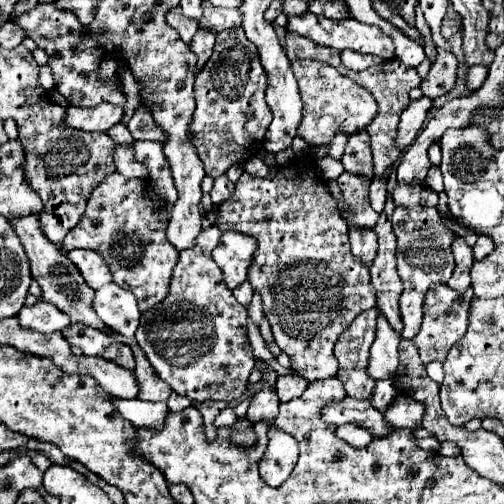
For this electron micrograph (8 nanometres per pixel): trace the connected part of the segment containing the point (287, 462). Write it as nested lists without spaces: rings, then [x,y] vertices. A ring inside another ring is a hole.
[[[271,430],[269,432],[269,446],[259,462],[259,474],[269,486],[281,486],[289,474],[293,472],[293,466],[297,462],[297,440],[285,432]]]

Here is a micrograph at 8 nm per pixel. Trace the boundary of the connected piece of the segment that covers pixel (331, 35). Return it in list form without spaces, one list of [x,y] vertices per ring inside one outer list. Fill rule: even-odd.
[[[303,12],[303,14],[297,14],[297,16],[287,16],[287,26],[285,26],[287,32],[295,32],[299,36],[305,36],[309,40],[313,40],[315,44],[321,44],[321,46],[329,46],[329,48],[335,48],[335,50],[355,50],[355,52],[361,52],[361,54],[375,54],[375,56],[381,56],[383,60],[391,60],[395,58],[395,46],[391,44],[391,38],[377,26],[369,26],[369,24],[363,24],[355,18],[345,18],[345,20],[331,20],[331,18],[325,18],[325,16],[317,16],[317,14],[311,14],[311,12]]]

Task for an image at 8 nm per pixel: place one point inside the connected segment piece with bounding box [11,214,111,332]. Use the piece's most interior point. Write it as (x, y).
(62, 284)

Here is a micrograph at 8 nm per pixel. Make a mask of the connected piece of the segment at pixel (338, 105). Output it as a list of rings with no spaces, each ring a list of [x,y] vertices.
[[[297,60],[291,66],[303,98],[303,120],[297,134],[307,144],[329,144],[339,130],[353,134],[361,128],[367,128],[367,124],[375,118],[375,98],[365,88],[359,88],[359,84],[339,74],[337,68],[331,68],[329,64],[317,60]]]

